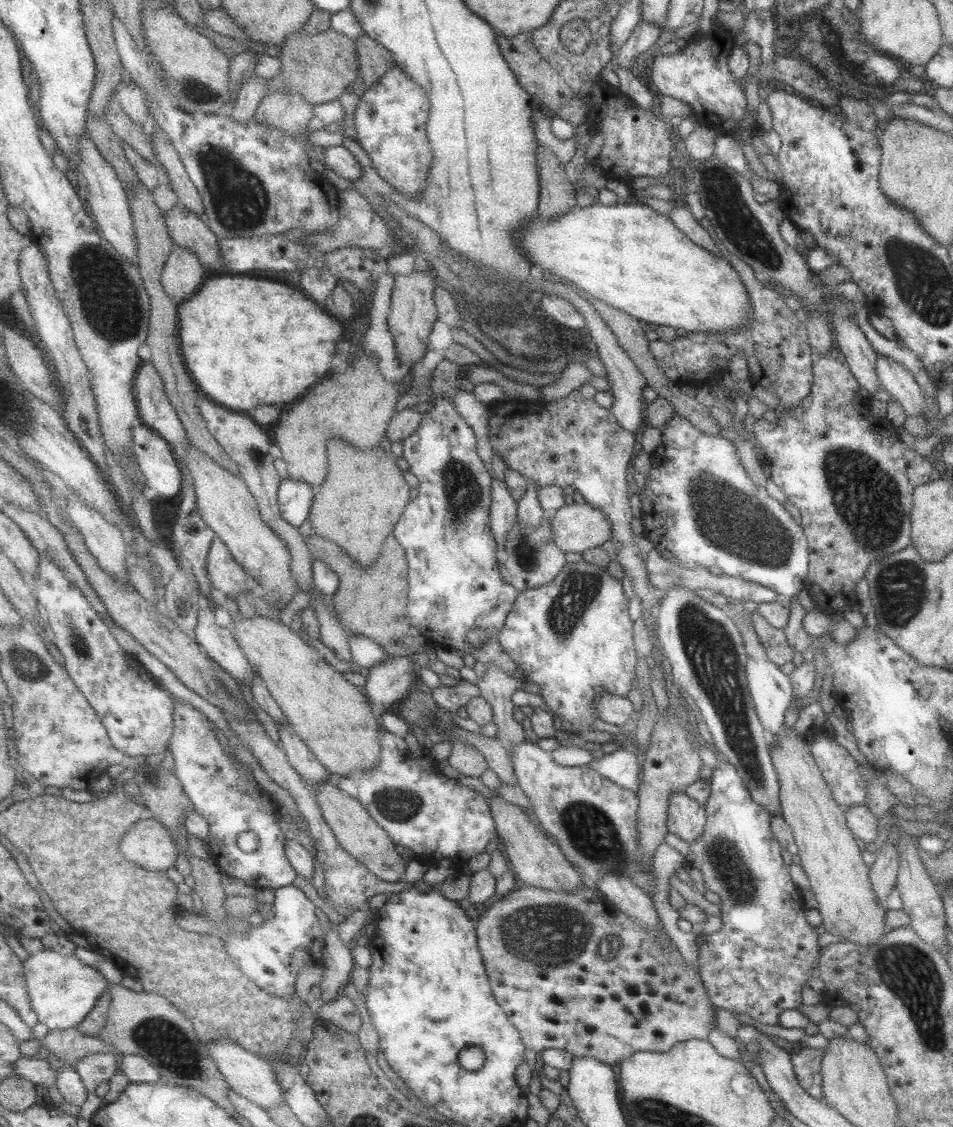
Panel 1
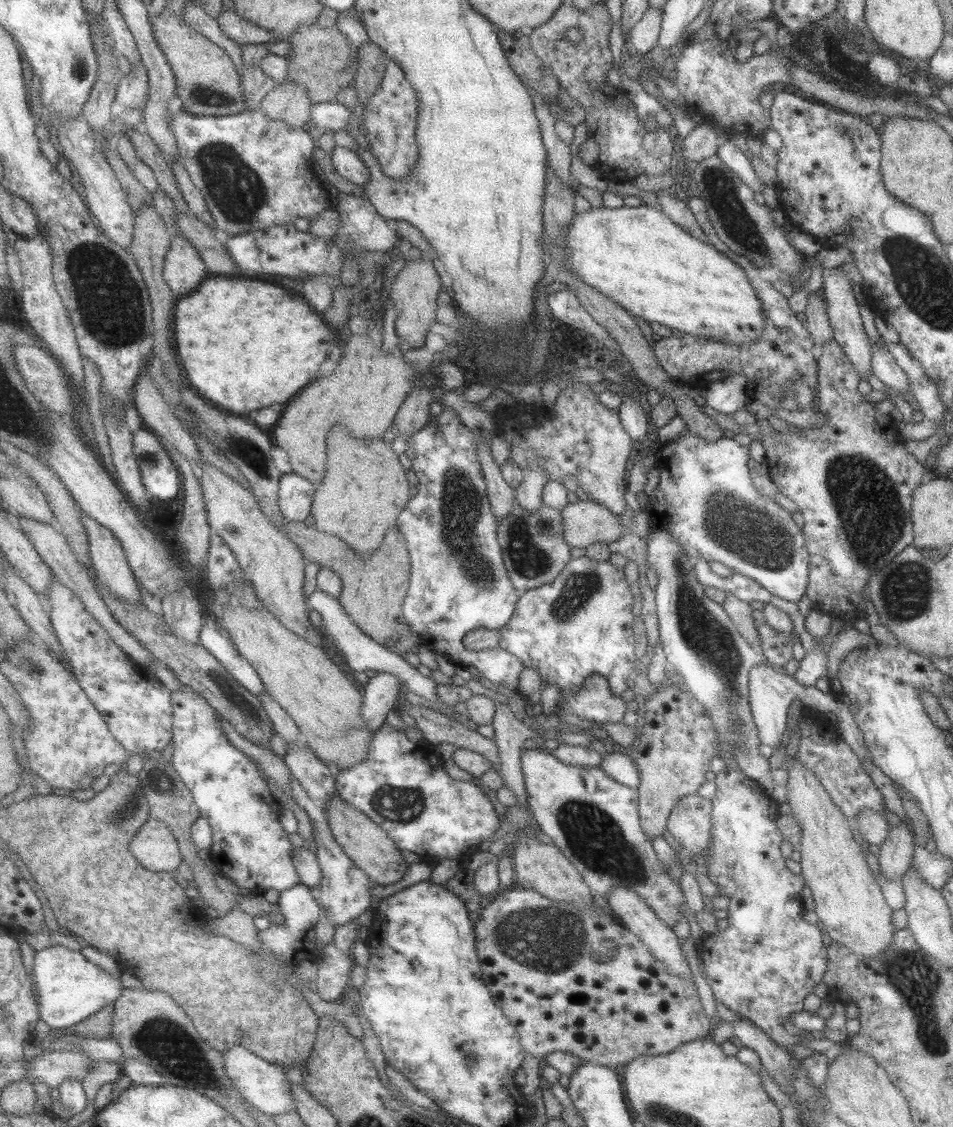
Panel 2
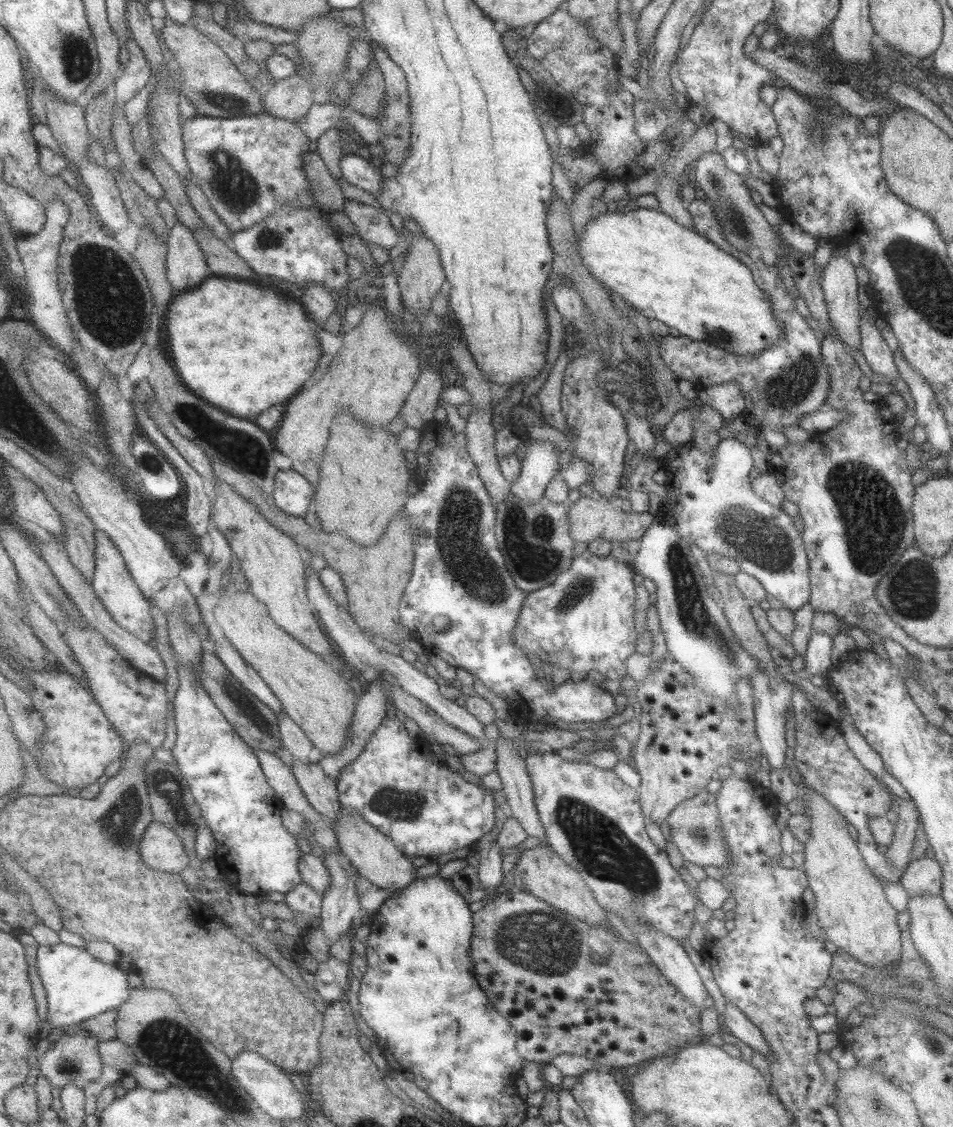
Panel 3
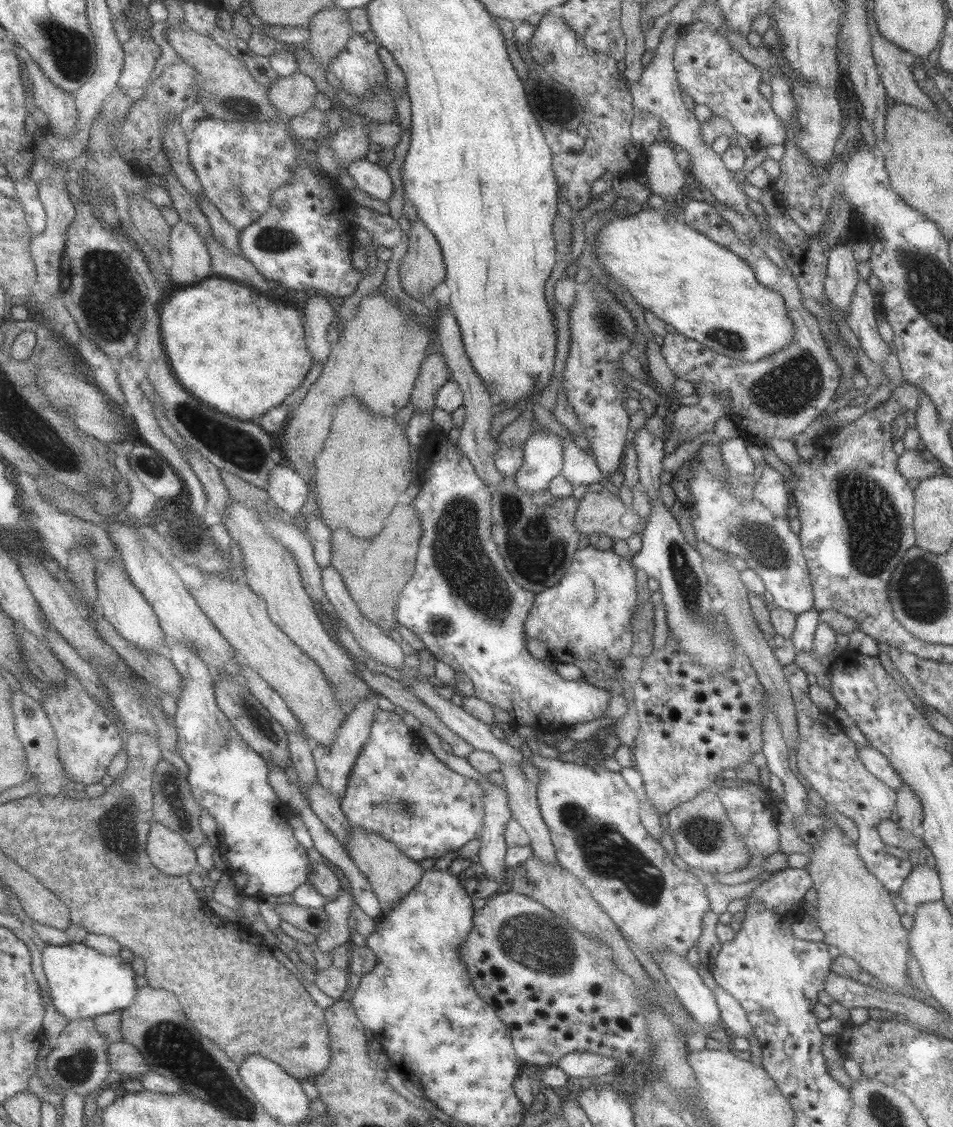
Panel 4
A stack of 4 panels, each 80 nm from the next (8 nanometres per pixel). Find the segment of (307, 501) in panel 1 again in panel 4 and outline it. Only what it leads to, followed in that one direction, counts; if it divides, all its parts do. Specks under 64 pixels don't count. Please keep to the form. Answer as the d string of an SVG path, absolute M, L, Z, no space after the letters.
M285 463L273 469L269 477L269 487L265 490L279 509L295 516L309 500L309 483Z

